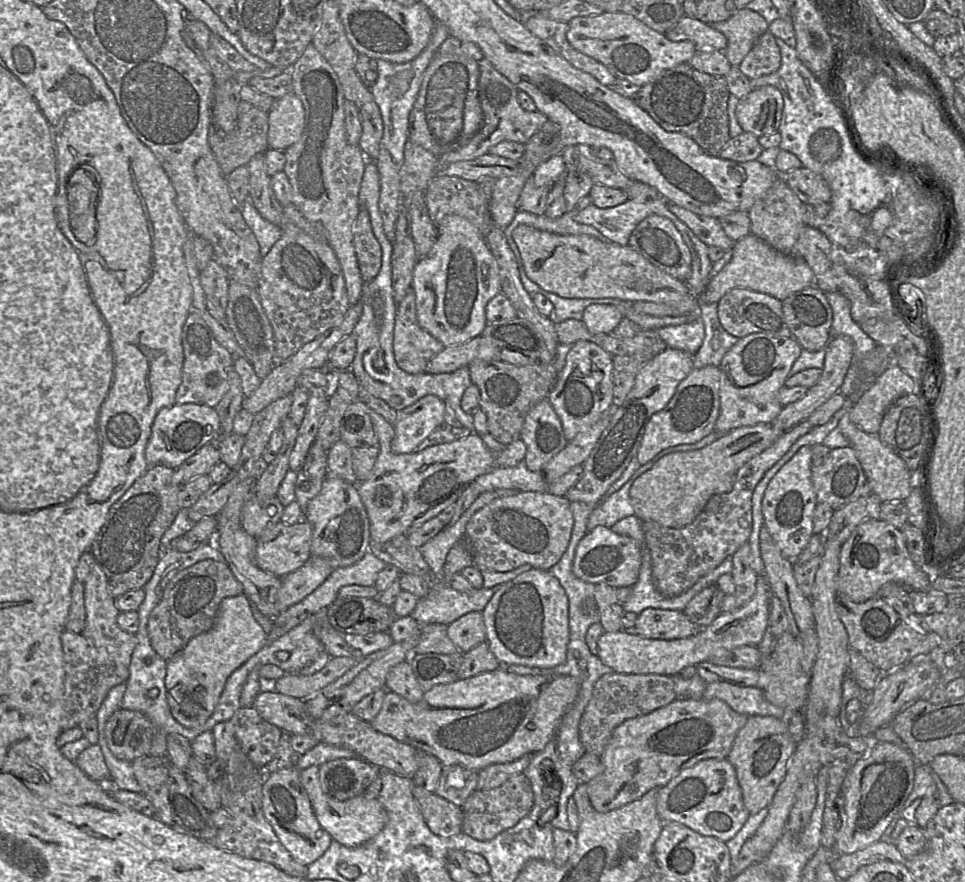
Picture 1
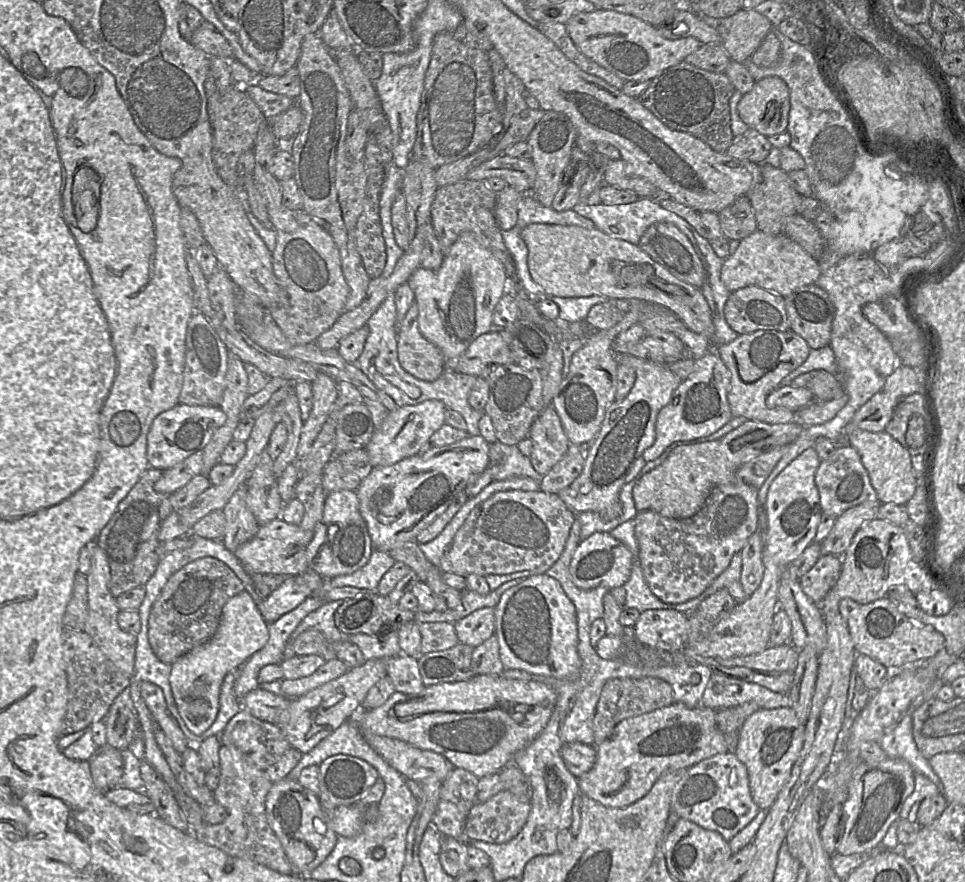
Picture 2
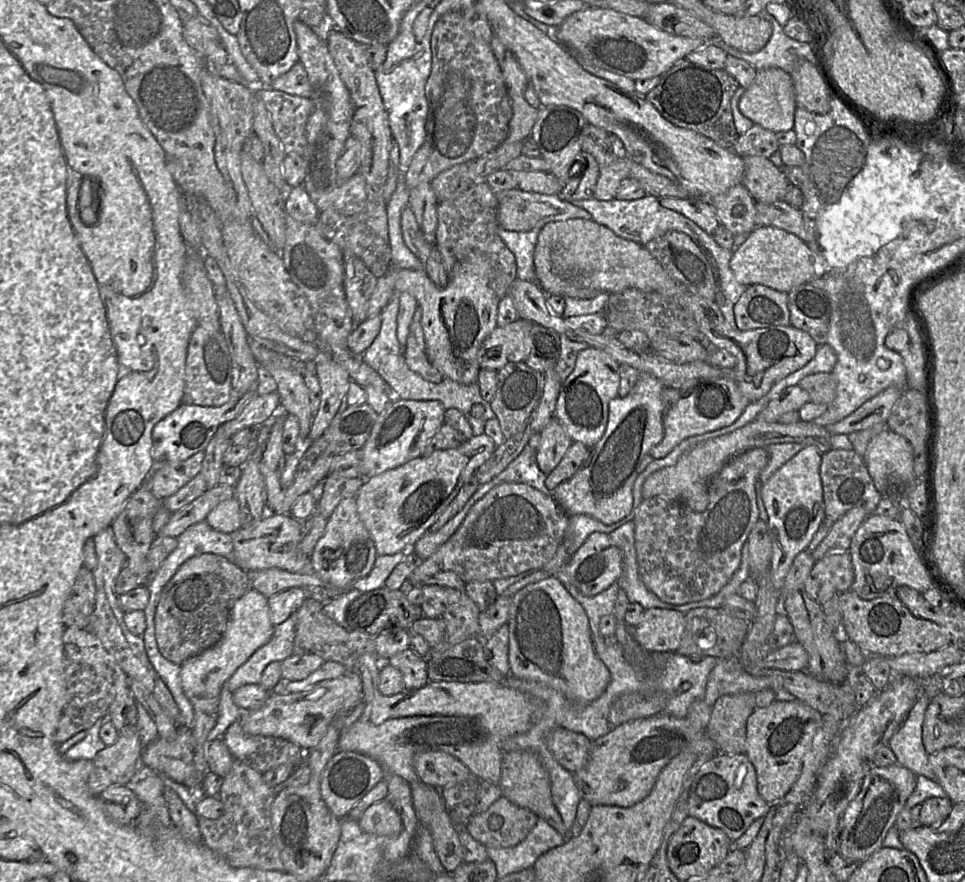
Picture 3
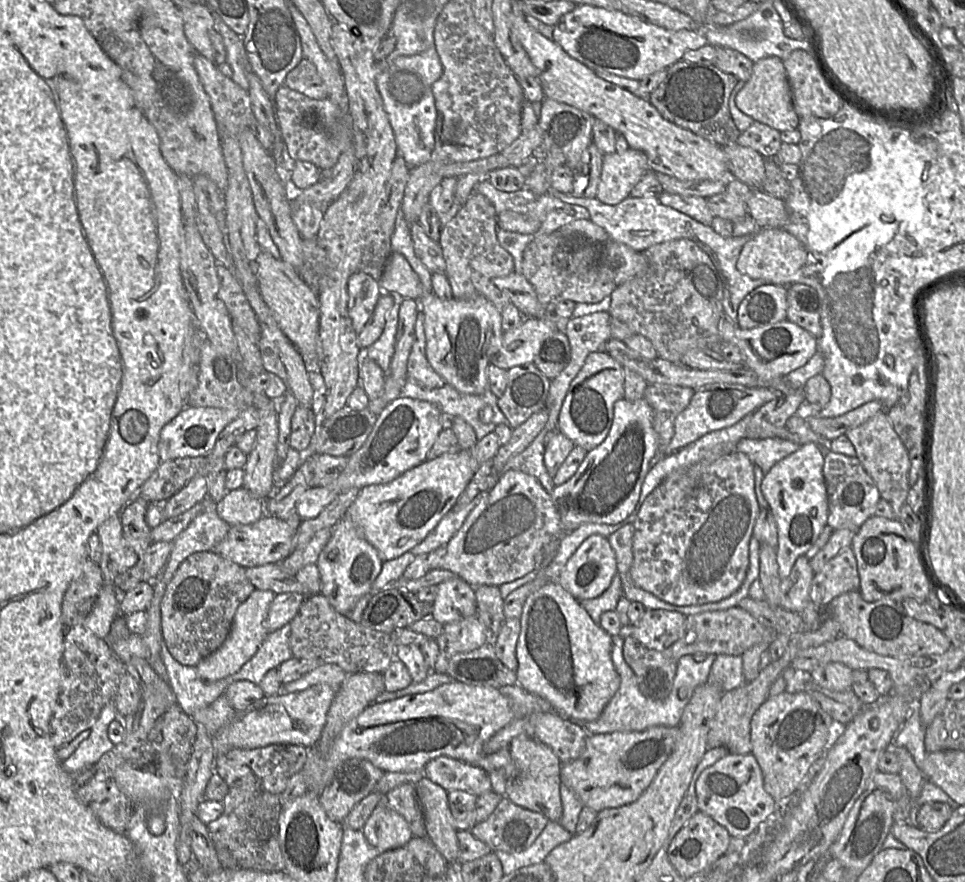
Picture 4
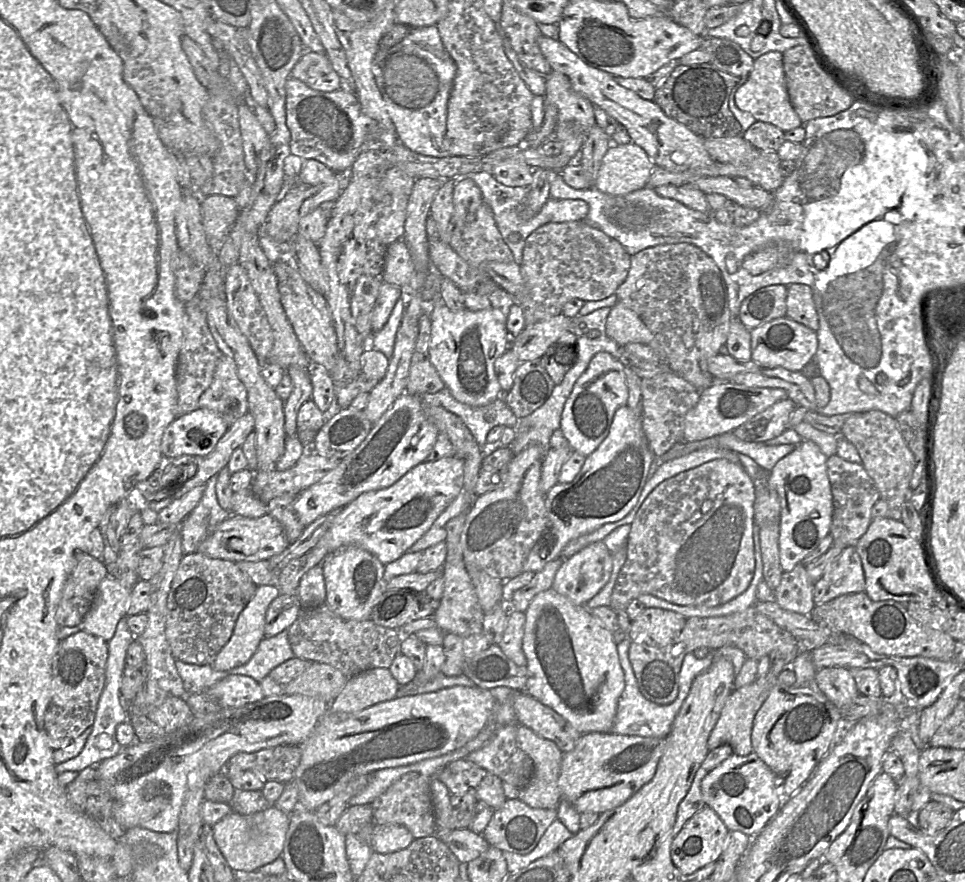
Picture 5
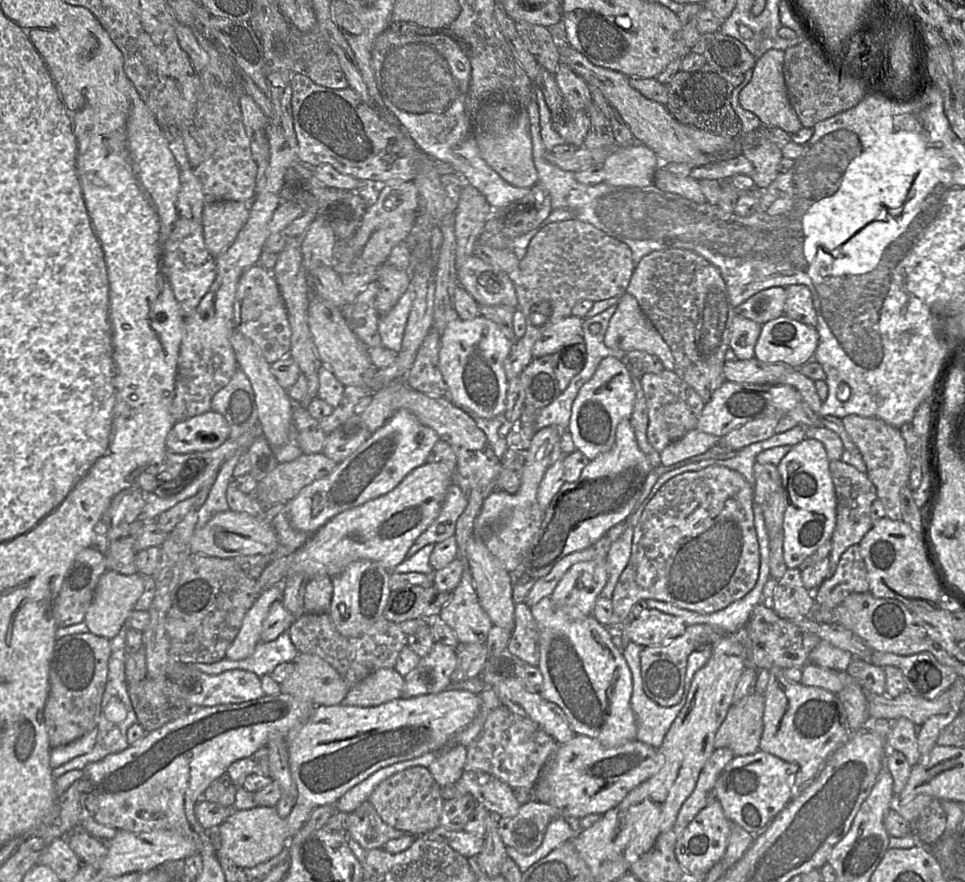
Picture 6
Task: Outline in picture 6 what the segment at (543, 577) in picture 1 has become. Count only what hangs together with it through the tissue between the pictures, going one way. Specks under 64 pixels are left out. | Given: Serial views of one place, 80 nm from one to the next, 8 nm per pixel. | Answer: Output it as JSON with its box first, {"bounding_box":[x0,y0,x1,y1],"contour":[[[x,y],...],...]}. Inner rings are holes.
{"bounding_box":[531,596,637,748],"contour":[[[550,596],[542,598],[533,605],[531,612],[539,630],[539,663],[537,667],[543,676],[543,683],[538,693],[563,710],[576,735],[594,738],[608,748],[636,740],[637,725],[630,704],[632,674],[622,652],[612,642],[610,628],[599,623],[593,615],[581,619],[571,619],[553,603]]]}

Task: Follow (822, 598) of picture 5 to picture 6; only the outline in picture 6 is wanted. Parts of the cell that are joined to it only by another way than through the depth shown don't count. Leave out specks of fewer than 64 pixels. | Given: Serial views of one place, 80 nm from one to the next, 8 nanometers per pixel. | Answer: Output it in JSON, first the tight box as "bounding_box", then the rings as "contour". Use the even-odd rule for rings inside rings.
{"bounding_box":[810,545,869,611],"contour":[[[859,545],[850,546],[842,554],[835,573],[810,592],[824,611],[832,611],[851,594],[869,592],[867,569]]]}

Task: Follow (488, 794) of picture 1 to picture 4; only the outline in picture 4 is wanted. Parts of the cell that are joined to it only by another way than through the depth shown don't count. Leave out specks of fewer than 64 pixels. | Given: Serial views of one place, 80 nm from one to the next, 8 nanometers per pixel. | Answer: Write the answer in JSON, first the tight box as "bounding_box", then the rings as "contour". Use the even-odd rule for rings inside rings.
{"bounding_box":[470,797,548,853],"contour":[[[503,797],[492,814],[474,824],[470,831],[494,852],[515,853],[528,849],[548,822],[546,816]]]}

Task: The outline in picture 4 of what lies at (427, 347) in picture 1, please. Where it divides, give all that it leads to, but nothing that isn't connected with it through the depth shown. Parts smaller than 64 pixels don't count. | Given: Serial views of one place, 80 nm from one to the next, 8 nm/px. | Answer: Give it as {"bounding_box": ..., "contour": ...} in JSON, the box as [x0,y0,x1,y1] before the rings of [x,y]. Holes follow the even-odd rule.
{"bounding_box":[407,311,446,389],"contour":[[[421,311],[418,312],[415,323],[415,339],[407,361],[407,375],[409,379],[427,389],[441,388],[446,383],[426,358],[424,314]]]}

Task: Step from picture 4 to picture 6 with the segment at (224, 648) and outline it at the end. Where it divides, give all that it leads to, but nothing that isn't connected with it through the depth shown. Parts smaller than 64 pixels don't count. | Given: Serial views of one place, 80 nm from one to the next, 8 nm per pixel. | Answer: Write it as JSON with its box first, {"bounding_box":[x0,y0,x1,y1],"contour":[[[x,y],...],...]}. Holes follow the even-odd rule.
{"bounding_box":[226,584,282,661],"contour":[[[282,584],[274,585],[258,595],[245,614],[236,638],[227,649],[226,659],[239,661],[253,654],[256,645],[261,641],[262,624],[268,615],[270,606],[277,600],[282,600]]]}

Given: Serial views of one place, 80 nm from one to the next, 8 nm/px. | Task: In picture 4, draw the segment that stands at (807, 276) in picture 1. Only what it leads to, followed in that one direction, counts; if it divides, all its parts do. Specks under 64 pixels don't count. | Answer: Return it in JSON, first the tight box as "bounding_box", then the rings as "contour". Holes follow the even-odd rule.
{"bounding_box":[736,228,808,286],"contour":[[[763,228],[758,229],[743,246],[736,267],[742,274],[752,279],[762,279],[768,284],[789,286],[791,276],[793,276],[808,261],[807,248],[792,234],[781,228]]]}

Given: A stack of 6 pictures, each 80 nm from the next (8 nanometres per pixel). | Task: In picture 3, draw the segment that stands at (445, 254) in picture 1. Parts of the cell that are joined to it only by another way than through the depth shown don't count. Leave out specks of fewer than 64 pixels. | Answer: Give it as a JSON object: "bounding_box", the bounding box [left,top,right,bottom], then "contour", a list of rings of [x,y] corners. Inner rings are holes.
{"bounding_box":[390,252,499,384],"contour":[[[471,252],[465,259],[455,264],[449,274],[445,287],[437,287],[427,275],[425,269],[390,269],[394,270],[395,294],[411,294],[421,308],[421,326],[424,333],[426,354],[428,360],[444,378],[449,378],[460,384],[473,384],[477,382],[480,366],[478,351],[483,341],[497,327],[497,310],[499,298],[490,286],[492,280],[492,265],[489,258],[481,252]]]}

